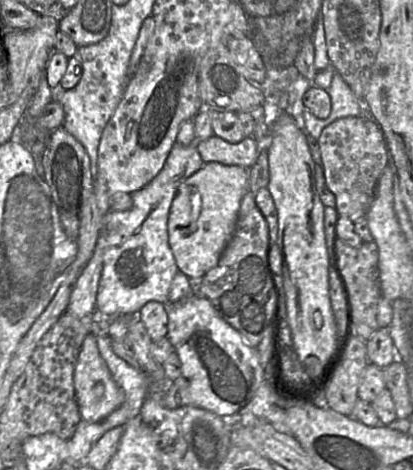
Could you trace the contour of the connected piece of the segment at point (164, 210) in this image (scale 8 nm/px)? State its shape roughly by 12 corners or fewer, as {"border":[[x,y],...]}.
{"border":[[173,145],[163,168],[102,217],[95,311],[168,304],[168,217],[204,162]]}

